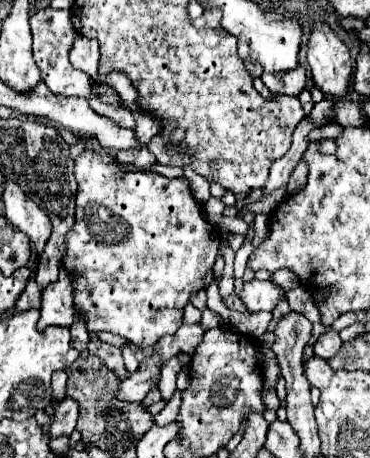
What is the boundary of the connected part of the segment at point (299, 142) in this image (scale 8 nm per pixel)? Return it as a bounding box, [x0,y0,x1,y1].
[264,98,332,194]

